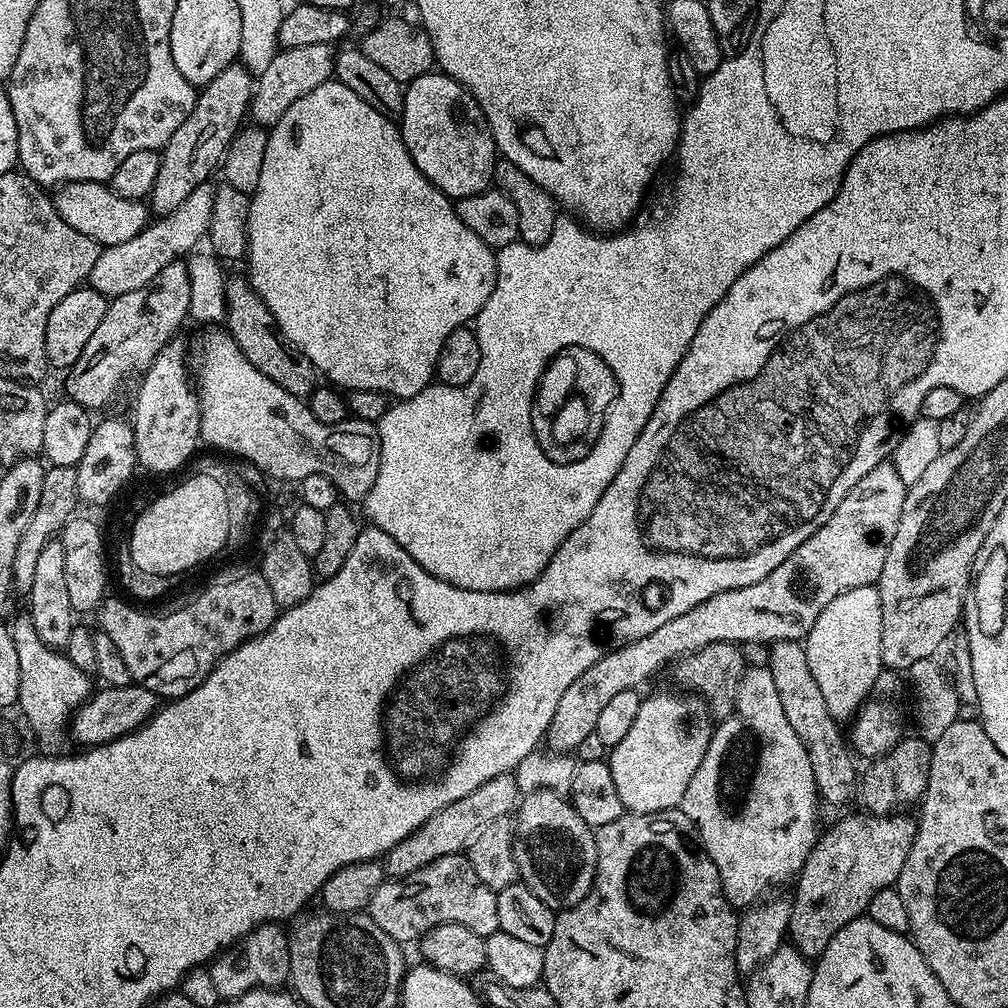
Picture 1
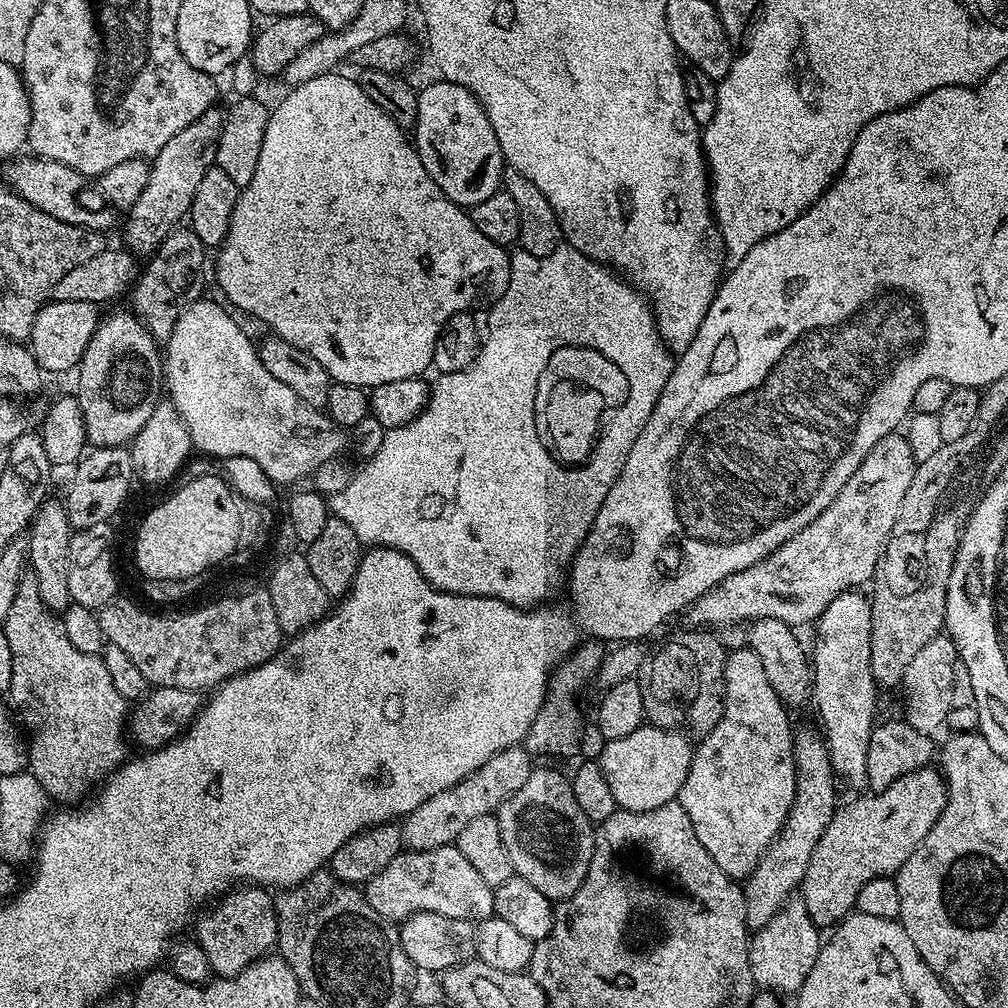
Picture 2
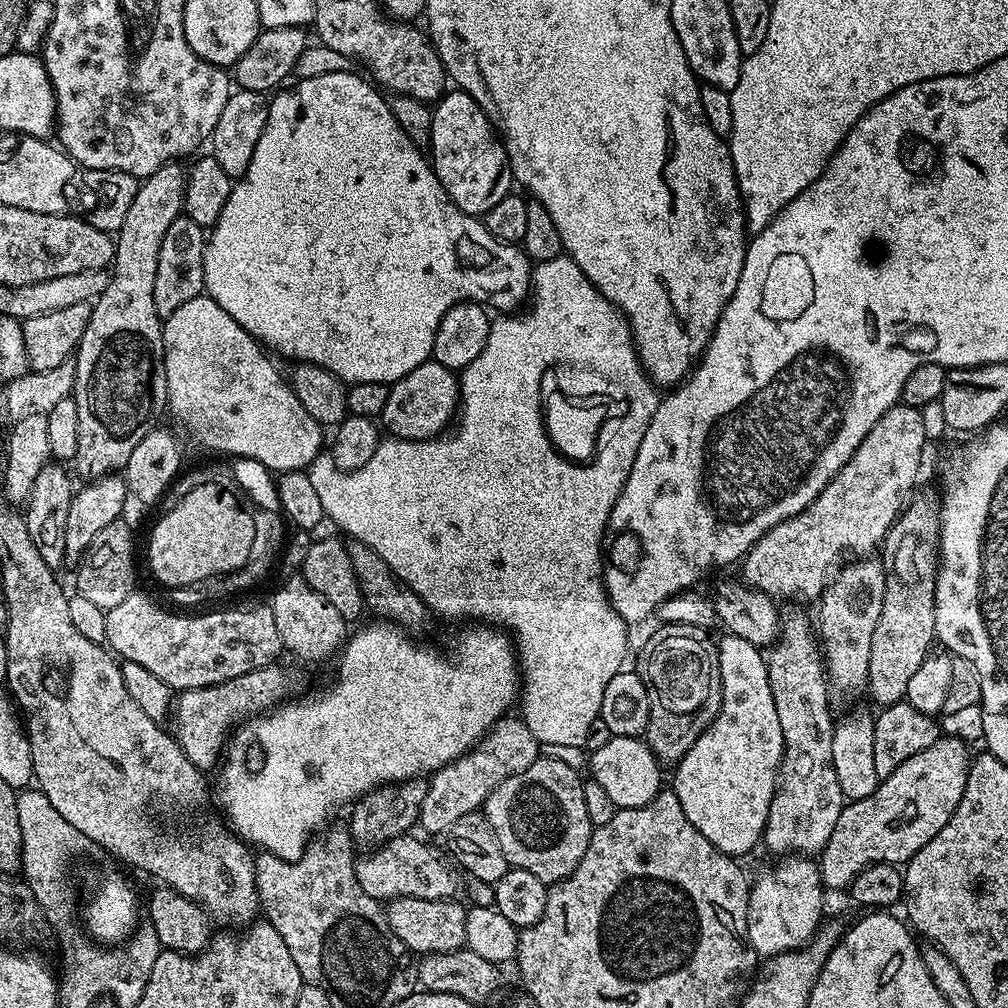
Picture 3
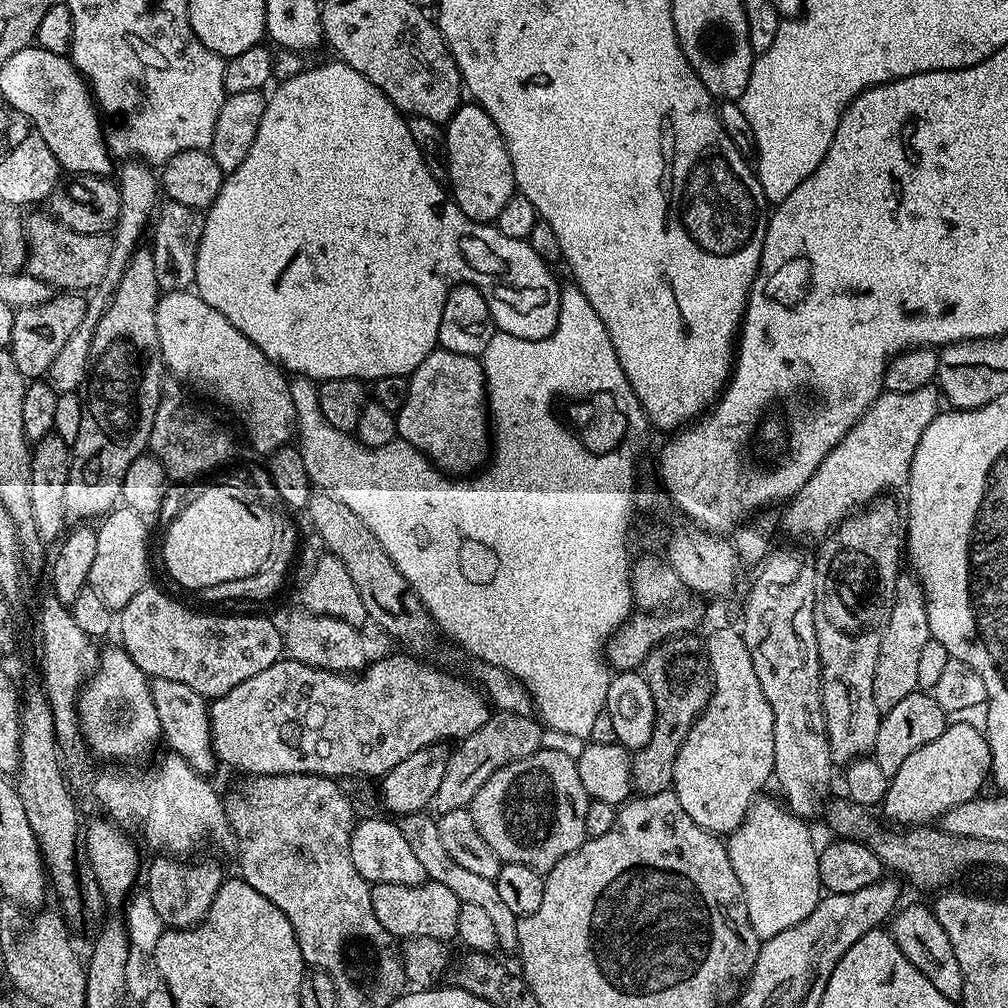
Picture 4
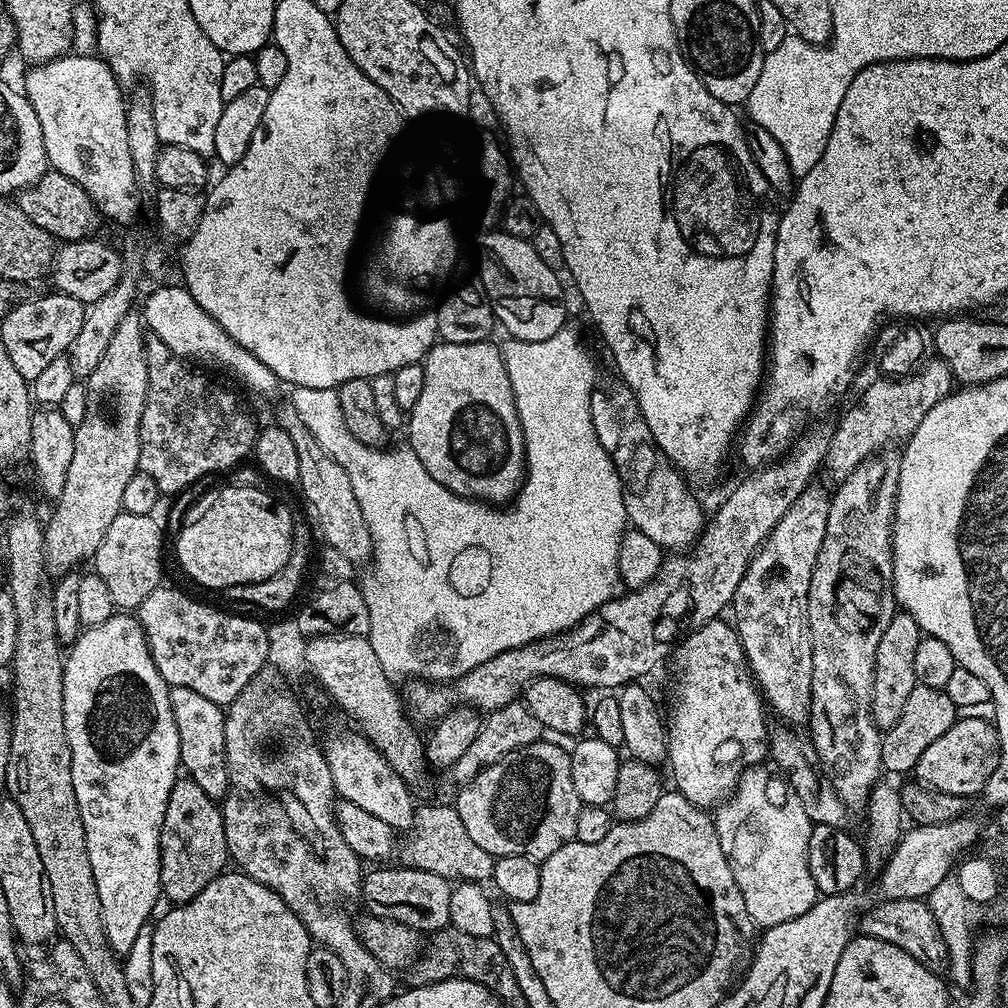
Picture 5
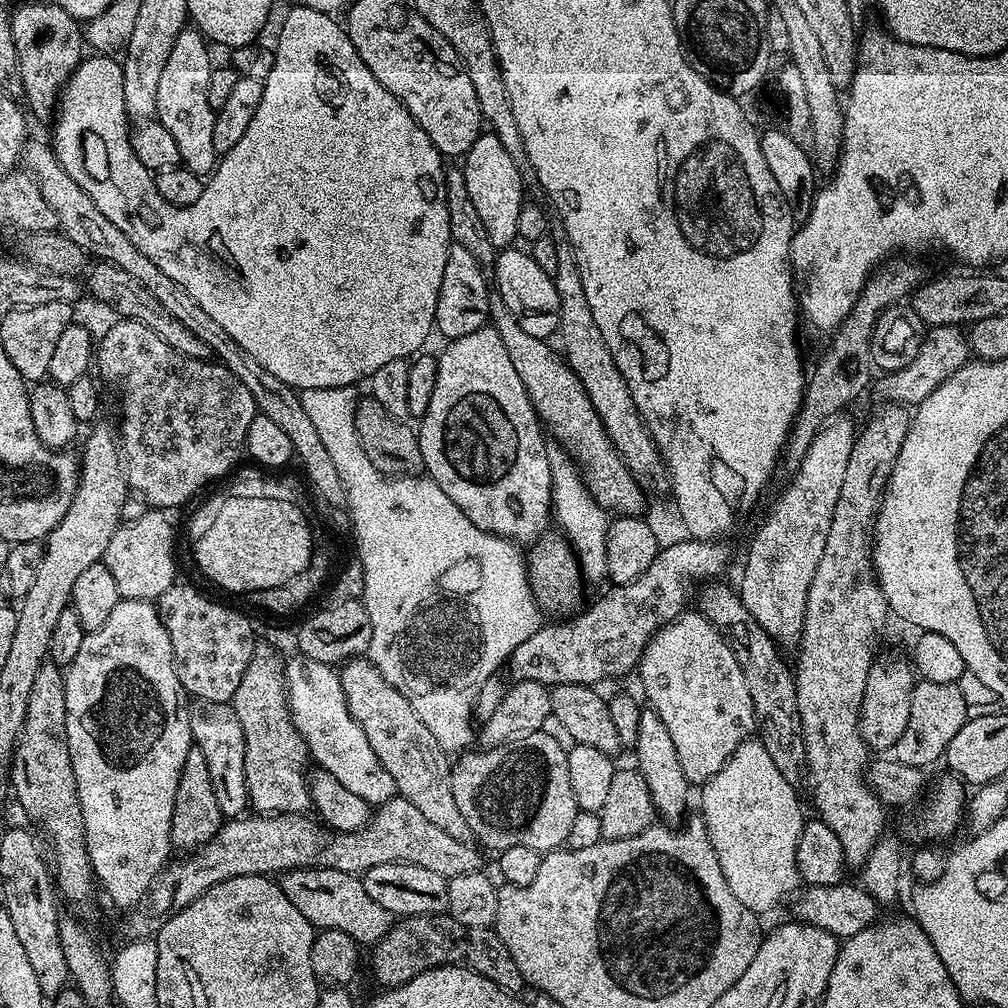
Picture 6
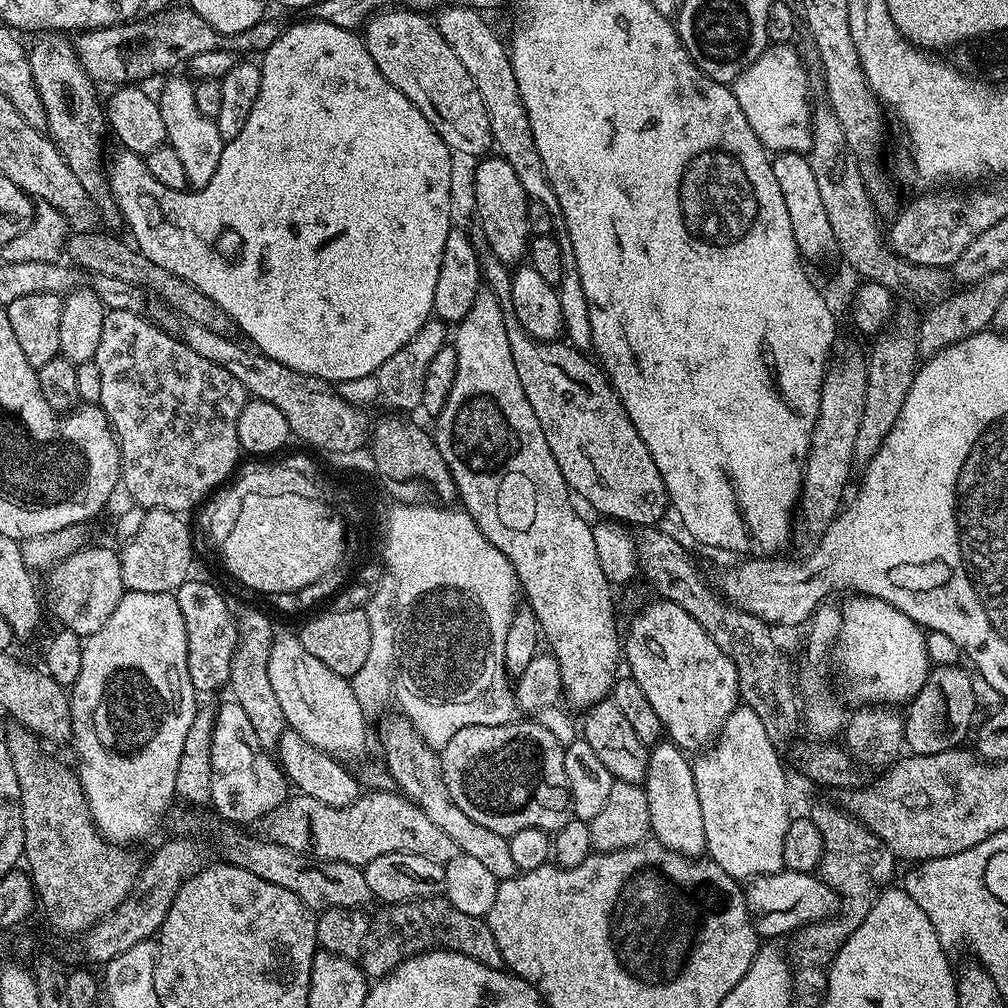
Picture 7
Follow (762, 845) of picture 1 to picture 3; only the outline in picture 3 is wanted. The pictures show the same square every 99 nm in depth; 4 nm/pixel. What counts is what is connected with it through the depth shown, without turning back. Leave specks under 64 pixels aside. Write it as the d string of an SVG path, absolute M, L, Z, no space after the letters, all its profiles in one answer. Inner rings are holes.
M731 634L719 637L716 653L722 686L720 712L714 722L690 746L690 750L675 765L676 785L674 791L682 810L690 822L727 856L741 858L755 844L761 843L770 810L770 802L776 793L776 781L780 779L780 763L784 757L782 726L778 723L778 710L774 710L774 694L770 694L770 678L765 653L754 647L746 638Z

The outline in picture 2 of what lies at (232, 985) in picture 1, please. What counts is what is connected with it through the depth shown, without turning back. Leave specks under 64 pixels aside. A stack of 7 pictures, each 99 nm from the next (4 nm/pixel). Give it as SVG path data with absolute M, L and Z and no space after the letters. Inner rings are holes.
M259 886L237 887L221 895L208 910L200 921L195 921L194 936L200 948L206 950L206 958L217 977L236 976L246 970L246 966L250 966L255 960L261 960L277 947L276 902L269 889Z

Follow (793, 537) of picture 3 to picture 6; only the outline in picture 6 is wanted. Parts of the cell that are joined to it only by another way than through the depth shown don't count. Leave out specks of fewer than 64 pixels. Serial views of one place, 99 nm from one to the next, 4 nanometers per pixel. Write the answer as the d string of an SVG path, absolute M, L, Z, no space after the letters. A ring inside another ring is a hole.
M938 325L925 335L914 362L897 372L881 375L875 381L874 392L876 388L884 402L918 406L927 396L934 394L934 390L938 390L938 386L946 382L946 378L950 378L962 365L969 363L969 360L970 345L965 329L957 325Z

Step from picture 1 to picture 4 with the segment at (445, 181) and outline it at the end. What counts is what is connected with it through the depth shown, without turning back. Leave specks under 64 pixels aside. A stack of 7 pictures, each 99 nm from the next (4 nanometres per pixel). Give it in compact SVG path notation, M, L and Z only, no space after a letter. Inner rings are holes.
M475 102L461 103L459 110L449 118L444 128L444 136L448 151L447 183L450 185L452 199L456 201L462 214L466 214L466 218L481 222L495 221L496 216L502 214L502 206L506 206L506 202L517 191L517 186L512 173L510 154L506 150L498 126L494 126L494 118L490 118L490 114L486 114L486 110Z

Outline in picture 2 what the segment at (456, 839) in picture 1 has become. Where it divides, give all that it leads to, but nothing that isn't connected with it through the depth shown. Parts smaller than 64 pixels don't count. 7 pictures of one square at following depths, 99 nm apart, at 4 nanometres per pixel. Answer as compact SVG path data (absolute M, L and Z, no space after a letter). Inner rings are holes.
M523 746L507 748L494 754L494 758L478 766L474 774L462 778L462 782L450 786L445 792L434 794L434 798L422 802L418 810L403 817L400 824L403 847L410 852L421 852L455 844L458 834L462 834L462 830L466 830L466 826L474 822L474 818L493 815L502 806L502 802L510 798L510 794L516 793L524 785L526 778L530 778L533 767L533 757Z

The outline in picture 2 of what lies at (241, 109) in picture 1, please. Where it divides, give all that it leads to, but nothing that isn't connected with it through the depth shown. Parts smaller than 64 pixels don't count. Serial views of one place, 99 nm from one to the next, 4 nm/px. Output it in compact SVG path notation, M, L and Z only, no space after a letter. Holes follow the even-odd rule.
M216 106L208 108L190 126L186 126L186 130L178 130L178 134L174 134L174 138L170 138L170 142L166 142L166 146L162 146L162 150L158 150L158 154L151 157L146 186L142 189L138 202L134 202L134 206L127 212L125 220L128 221L124 224L123 243L127 251L137 257L151 257L157 246L185 221L194 202L194 193L202 183L202 177L206 175L206 170L210 170L216 163L216 147L224 125L224 112L218 109Z

